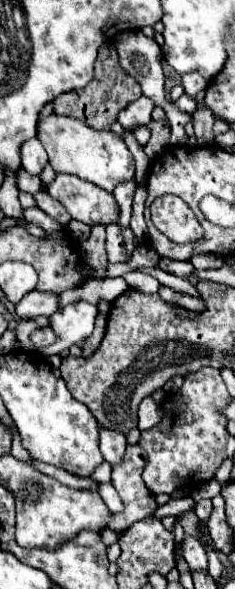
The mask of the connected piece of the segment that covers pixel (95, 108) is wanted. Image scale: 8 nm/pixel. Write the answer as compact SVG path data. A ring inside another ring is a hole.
M104 44L98 50L96 74L94 74L94 80L90 82L90 86L86 86L82 92L66 92L66 94L58 96L52 104L54 104L54 114L72 116L72 118L80 118L80 120L86 120L86 116L88 116L88 124L92 128L110 130L110 126L118 120L120 110L124 110L130 102L138 100L140 96L142 96L142 88L140 88L138 80L134 80L130 74L126 74L122 70L116 48L112 44Z

